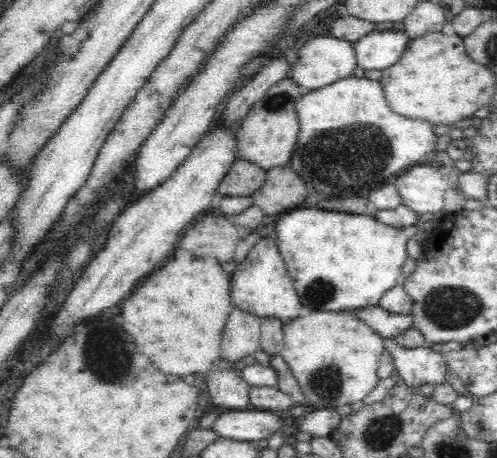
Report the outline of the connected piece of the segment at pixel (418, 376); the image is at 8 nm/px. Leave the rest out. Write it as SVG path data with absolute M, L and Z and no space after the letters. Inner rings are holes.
M383 339L383 347L390 352L395 371L408 386L446 383L444 375L449 372L449 368L441 352L430 347L408 349L396 339Z

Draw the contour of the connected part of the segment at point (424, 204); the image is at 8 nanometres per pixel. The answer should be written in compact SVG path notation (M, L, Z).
M426 161L400 173L395 186L403 205L420 215L443 210L444 192L449 189L444 171Z

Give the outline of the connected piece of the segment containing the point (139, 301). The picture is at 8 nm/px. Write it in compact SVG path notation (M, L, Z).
M194 258L190 262L186 260L166 260L166 264L162 268L156 267L154 272L150 272L138 286L136 290L122 300L122 318L124 318L124 330L130 334L130 338L136 342L136 346L142 350L142 354L146 354L150 358L150 362L154 362L162 372L170 372L170 374L176 374L176 376L186 376L190 372L206 372L210 370L210 366L219 359L221 348L221 334L225 327L226 320L228 320L228 314L232 308L231 294L230 294L230 277L226 276L224 269L222 269L221 263L216 261L216 258Z

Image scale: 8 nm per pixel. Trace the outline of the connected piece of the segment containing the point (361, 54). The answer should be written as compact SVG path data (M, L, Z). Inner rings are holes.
M374 30L365 34L353 43L357 67L384 70L392 66L402 56L410 39L404 30Z

